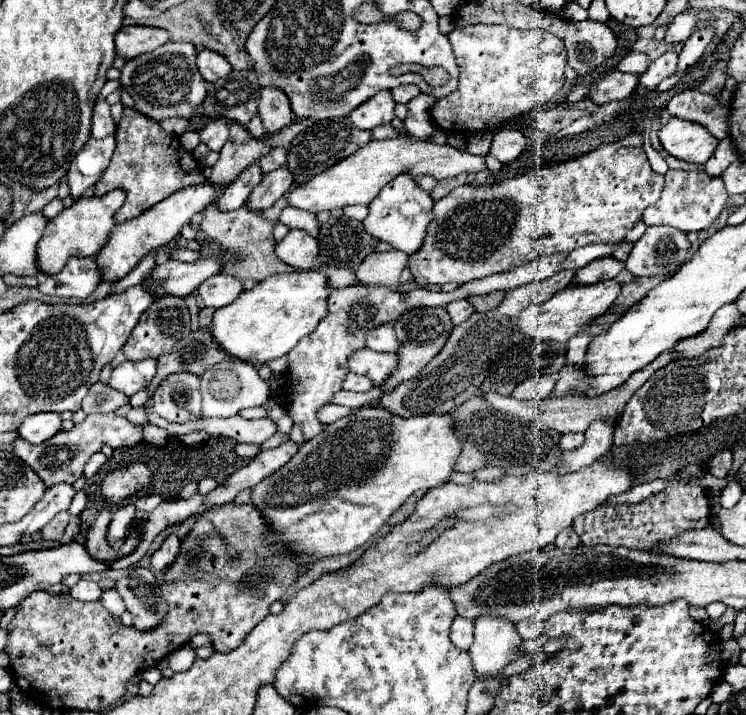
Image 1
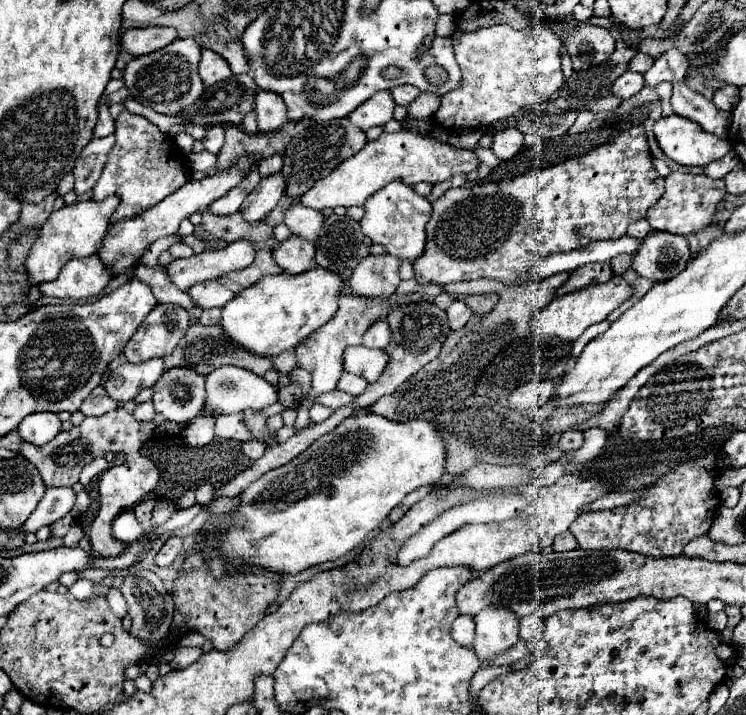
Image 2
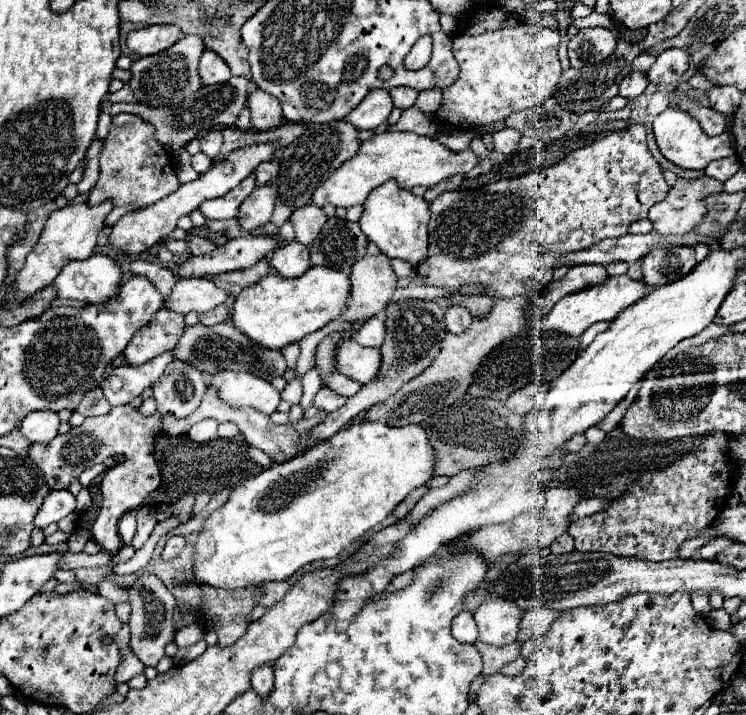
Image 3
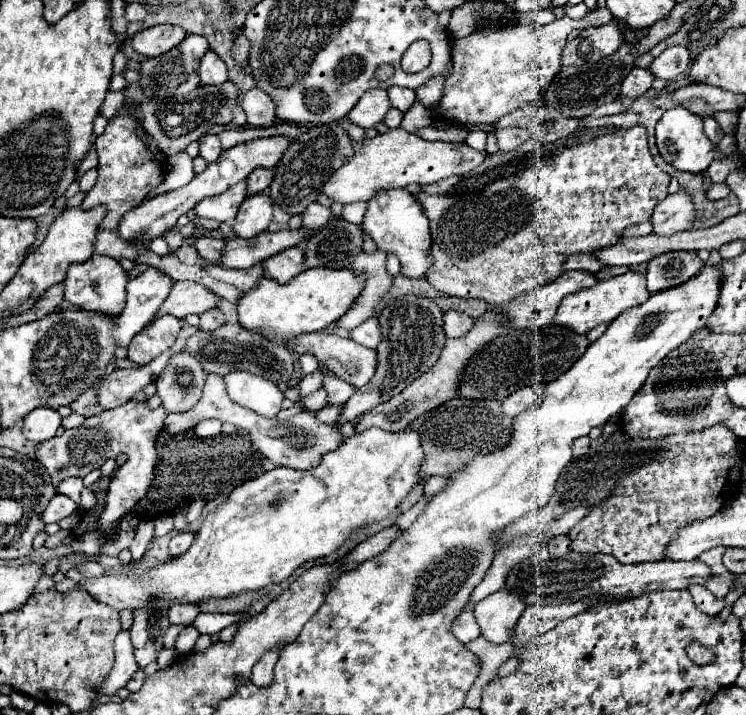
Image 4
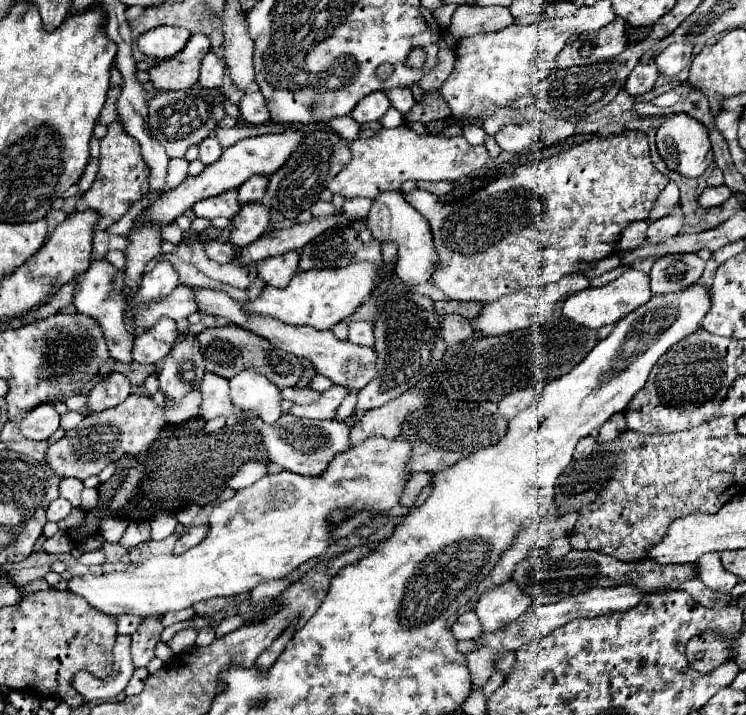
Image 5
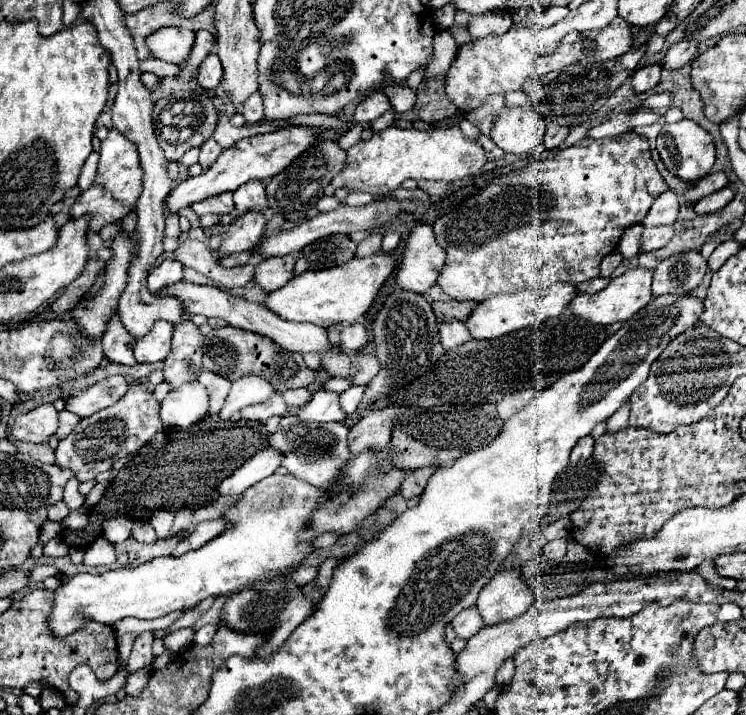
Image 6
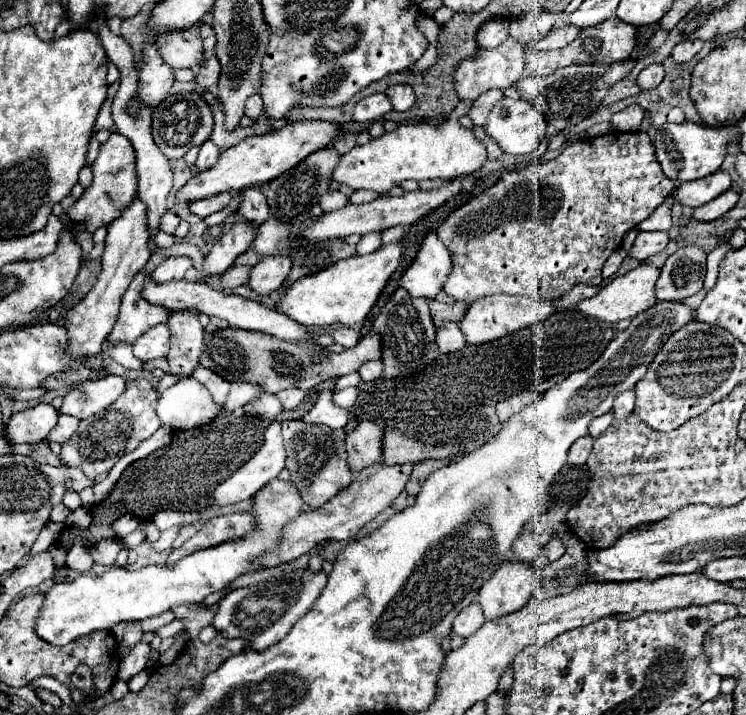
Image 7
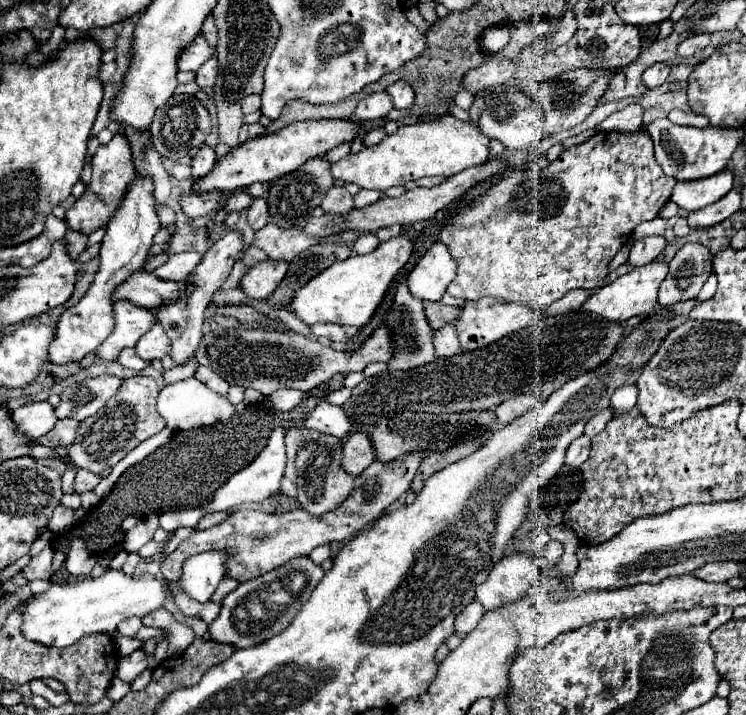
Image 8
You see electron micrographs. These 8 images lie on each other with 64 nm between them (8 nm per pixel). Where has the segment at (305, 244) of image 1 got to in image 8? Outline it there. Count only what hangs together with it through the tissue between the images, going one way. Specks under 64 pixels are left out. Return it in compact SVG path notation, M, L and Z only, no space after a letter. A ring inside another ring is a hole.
M276 260L260 262L248 268L248 272L240 280L240 288L248 298L264 300L282 282L282 278L286 276L286 270L288 270L286 262L276 262Z

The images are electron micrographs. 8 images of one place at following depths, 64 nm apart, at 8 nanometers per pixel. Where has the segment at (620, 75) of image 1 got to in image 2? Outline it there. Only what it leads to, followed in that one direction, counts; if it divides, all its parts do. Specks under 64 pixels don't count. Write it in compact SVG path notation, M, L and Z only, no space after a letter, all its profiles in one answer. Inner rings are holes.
M626 72L612 84L612 96L618 96L622 100L638 94L644 88L644 76L638 72Z

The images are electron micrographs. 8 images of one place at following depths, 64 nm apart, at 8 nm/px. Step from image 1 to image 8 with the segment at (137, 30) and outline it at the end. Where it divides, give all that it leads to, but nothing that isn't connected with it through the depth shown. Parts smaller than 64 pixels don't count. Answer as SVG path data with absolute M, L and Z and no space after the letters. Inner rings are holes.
M198 34L196 40L192 42L192 46L188 50L184 50L178 64L180 64L180 70L194 70L196 72L212 56L214 56L214 48L208 46L208 42L202 34Z

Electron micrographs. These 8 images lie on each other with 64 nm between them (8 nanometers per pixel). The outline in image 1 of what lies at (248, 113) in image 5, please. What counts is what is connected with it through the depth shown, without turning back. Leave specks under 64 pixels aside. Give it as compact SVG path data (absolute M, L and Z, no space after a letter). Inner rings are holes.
M262 88L258 116L268 134L280 132L284 126L294 122L294 114L290 110L288 96L278 88Z

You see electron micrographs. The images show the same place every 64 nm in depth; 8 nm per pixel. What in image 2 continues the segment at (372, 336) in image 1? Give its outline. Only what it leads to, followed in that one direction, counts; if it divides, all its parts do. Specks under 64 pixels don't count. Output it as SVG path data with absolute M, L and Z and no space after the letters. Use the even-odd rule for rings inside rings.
M376 320L374 324L370 324L370 328L364 332L364 340L362 344L366 348L386 348L390 342L390 328L386 324L386 320Z

